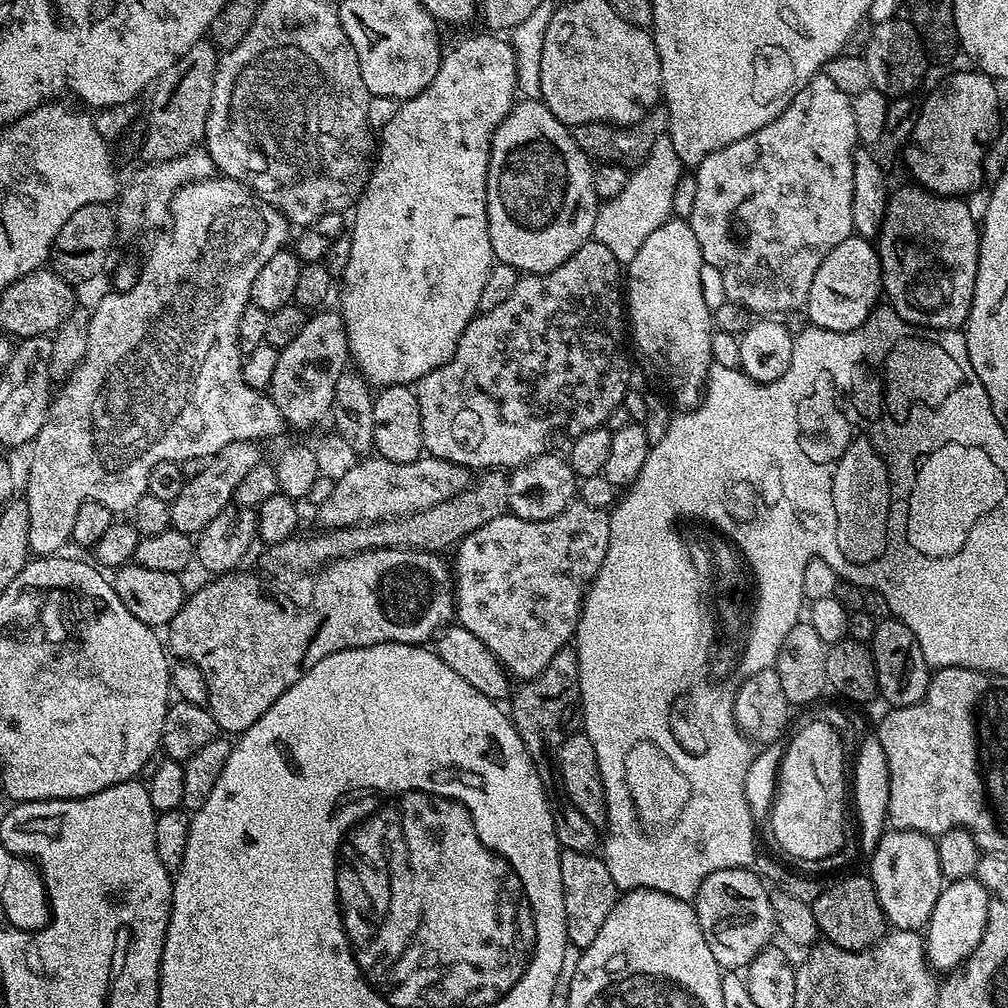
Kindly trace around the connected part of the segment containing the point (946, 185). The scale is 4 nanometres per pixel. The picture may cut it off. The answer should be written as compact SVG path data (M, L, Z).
M971 70L972 72L956 72L953 76L948 76L928 97L925 98L924 104L919 105L916 113L916 125L912 131L912 137L908 140L908 143L904 145L902 149L902 164L908 167L908 172L913 176L915 183L919 187L923 188L925 192L935 192L938 196L954 196L957 198L967 197L967 192L972 192L980 183L986 180L984 174L984 161L986 159L986 153L988 151L989 144L992 143L998 129L1001 127L1002 121L1000 121L1000 96L996 93L996 87L998 87L997 81L991 76L987 76L982 71Z

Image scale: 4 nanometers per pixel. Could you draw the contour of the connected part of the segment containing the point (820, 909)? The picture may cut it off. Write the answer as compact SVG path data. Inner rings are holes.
M867 875L848 876L837 884L829 883L811 906L814 918L820 927L821 937L827 943L847 952L861 952L864 948L871 948L886 935L884 911L878 902L872 881Z

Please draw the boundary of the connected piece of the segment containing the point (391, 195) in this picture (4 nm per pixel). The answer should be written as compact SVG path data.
M484 34L488 36L472 36L469 40L464 40L452 53L445 55L440 61L440 69L438 74L434 74L434 82L430 82L430 86L426 86L426 90L422 90L422 94L412 97L411 100L403 101L397 107L394 118L390 118L390 122L386 122L384 128L379 129L378 132L378 151L374 156L374 163L371 172L368 174L368 185L364 187L364 193L361 194L360 199L354 205L354 213L356 217L350 220L350 235L352 241L350 242L350 262L346 262L346 270L342 277L344 289L340 292L340 305L338 311L344 318L344 325L346 326L346 338L348 339L348 354L351 363L355 365L361 376L373 386L380 388L389 388L395 384L406 384L409 386L415 385L417 380L421 380L426 374L430 374L430 370L441 368L444 363L454 354L458 338L462 338L462 330L466 330L466 326L472 317L477 315L478 312L478 297L482 294L482 286L486 282L486 274L490 274L494 257L492 255L492 247L490 246L490 226L488 225L488 152L492 149L492 136L496 132L496 127L500 121L508 115L508 111L512 109L513 104L518 100L518 89L516 87L516 63L514 62L514 50L511 43L507 39L501 38L496 34Z

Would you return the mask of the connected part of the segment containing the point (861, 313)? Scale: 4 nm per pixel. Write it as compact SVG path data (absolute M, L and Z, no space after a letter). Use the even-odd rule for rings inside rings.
M851 235L826 258L822 258L822 266L818 266L818 274L814 274L814 282L810 282L810 294L806 305L806 313L810 319L811 327L822 330L834 330L835 332L849 332L858 330L868 319L870 314L876 311L882 300L882 281L880 278L880 254L877 245L870 240L863 240L861 236Z

